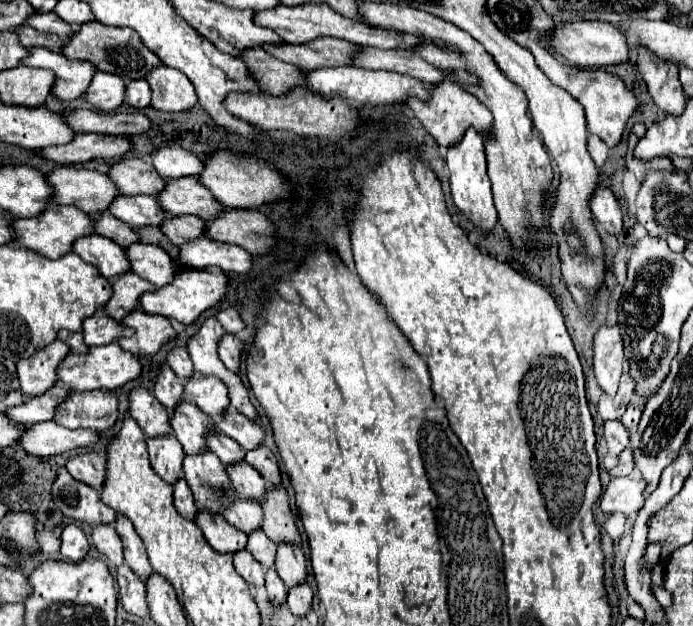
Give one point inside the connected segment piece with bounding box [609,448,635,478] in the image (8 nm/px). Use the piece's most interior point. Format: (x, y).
(625, 467)

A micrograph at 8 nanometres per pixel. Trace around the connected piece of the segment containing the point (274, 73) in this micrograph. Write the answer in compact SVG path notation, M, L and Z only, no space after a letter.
M245 48L245 52L241 52L239 58L245 62L257 86L267 94L281 96L285 94L285 90L303 84L297 66L277 60L275 56L267 54L263 48Z

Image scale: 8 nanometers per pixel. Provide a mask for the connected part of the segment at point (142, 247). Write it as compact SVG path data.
M137 242L133 244L133 248L125 248L125 252L131 264L131 270L137 276L145 278L147 282L155 284L155 288L171 282L175 268L173 268L171 256L163 248L157 248L155 244L151 246L151 244Z

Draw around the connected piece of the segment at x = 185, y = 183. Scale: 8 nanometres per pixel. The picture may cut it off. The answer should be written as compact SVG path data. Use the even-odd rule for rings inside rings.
M183 176L177 180L165 182L165 188L157 194L157 202L171 216L195 214L195 216L205 218L207 214L205 220L213 220L217 212L223 208L213 198L213 194L197 182L195 176ZM201 198L207 204L207 212L201 212Z

